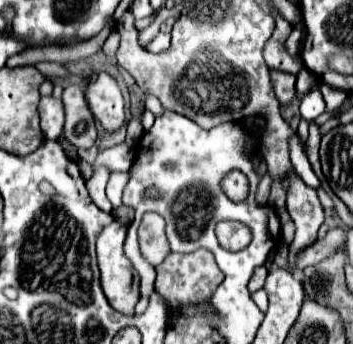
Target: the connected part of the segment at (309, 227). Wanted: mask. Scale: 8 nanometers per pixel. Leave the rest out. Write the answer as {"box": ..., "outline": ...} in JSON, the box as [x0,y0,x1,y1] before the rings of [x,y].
{"box":[286,176,324,274],"outline":[[[298,176],[290,180],[290,192],[286,200],[286,210],[296,224],[296,236],[290,244],[290,270],[296,274],[296,262],[302,252],[318,240],[318,228],[324,222],[324,208],[318,200],[314,188],[308,188]]]}

